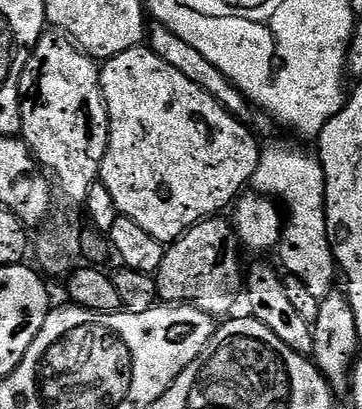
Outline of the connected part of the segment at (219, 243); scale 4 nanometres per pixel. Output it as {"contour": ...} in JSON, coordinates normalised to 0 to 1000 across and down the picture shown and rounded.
{"contour":[[[575,528],[558,543],[519,557],[453,609],[439,658],[423,672],[423,699],[439,707],[439,719],[450,726],[442,731],[453,741],[500,738],[555,753],[561,763],[580,768],[597,782],[624,780],[646,760],[638,756],[649,748],[649,726],[657,719],[663,726],[666,702],[677,689],[666,660],[660,670],[660,621],[666,623],[666,604],[660,579],[649,575],[646,550],[630,535],[624,543],[616,528]]]}

